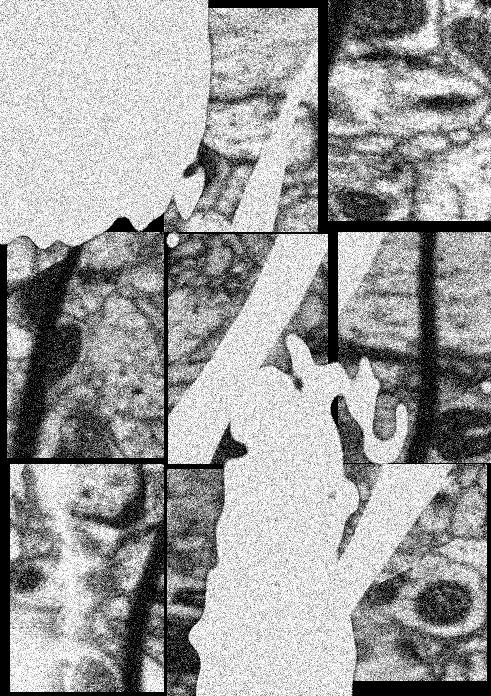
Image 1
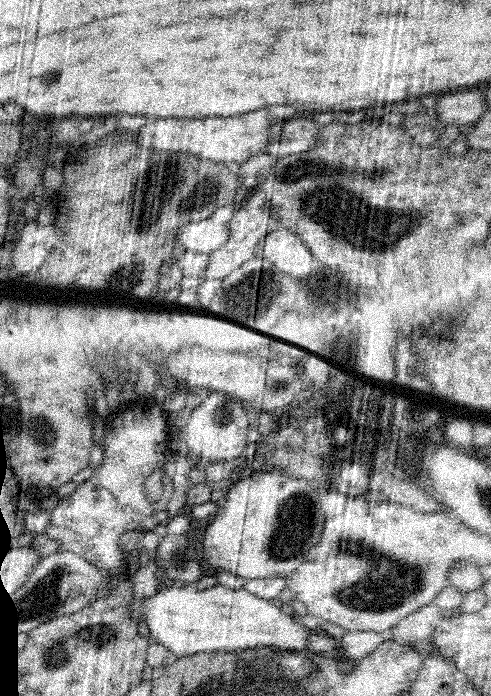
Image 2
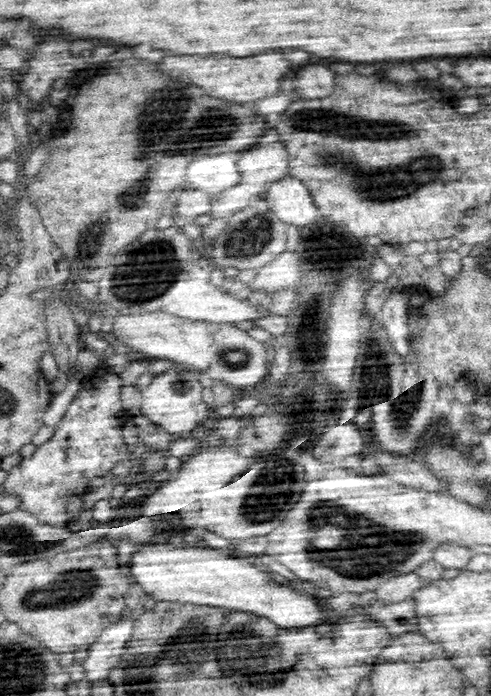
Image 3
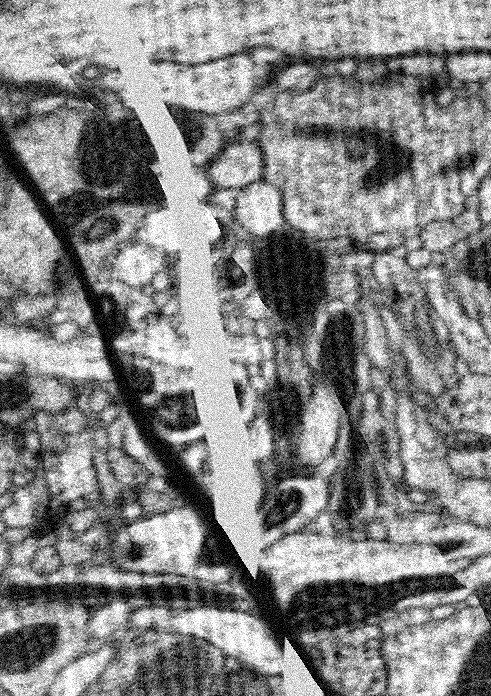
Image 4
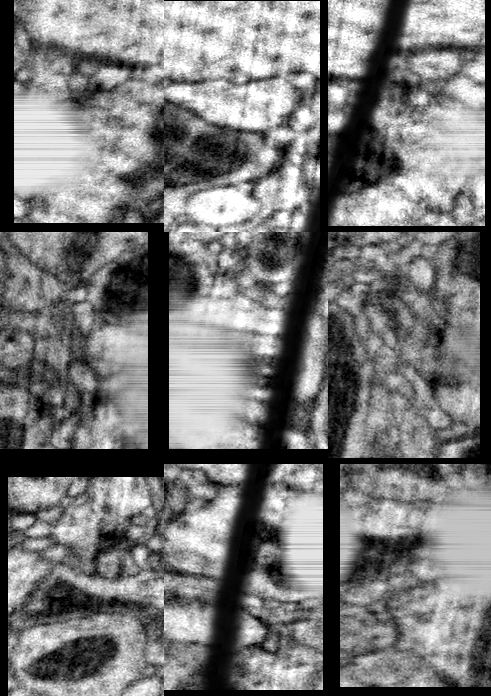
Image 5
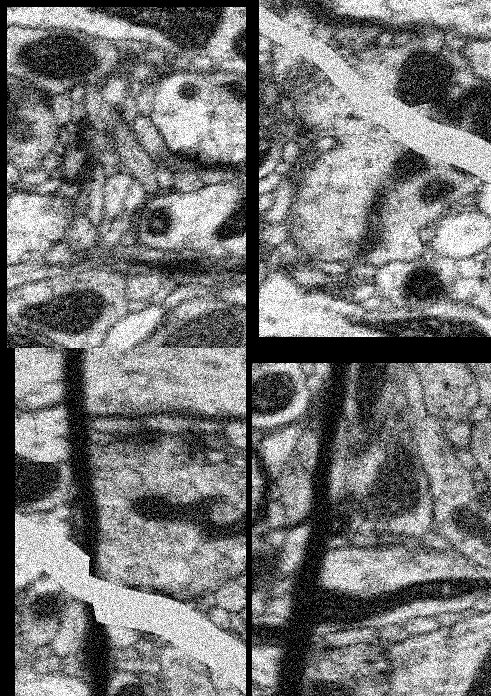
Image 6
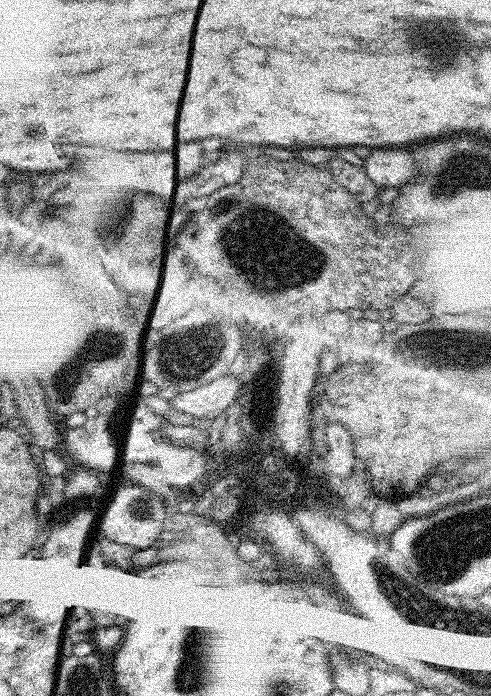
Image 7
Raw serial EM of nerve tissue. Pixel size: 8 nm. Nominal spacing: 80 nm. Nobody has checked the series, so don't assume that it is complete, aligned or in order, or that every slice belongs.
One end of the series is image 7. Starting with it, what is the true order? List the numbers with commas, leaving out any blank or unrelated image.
7, 2, 3, 5, 4, 6, 1

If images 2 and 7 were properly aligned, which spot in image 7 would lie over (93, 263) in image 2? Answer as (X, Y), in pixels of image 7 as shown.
(84, 313)

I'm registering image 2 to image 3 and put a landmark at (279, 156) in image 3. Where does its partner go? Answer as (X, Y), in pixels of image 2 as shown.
(279, 208)

